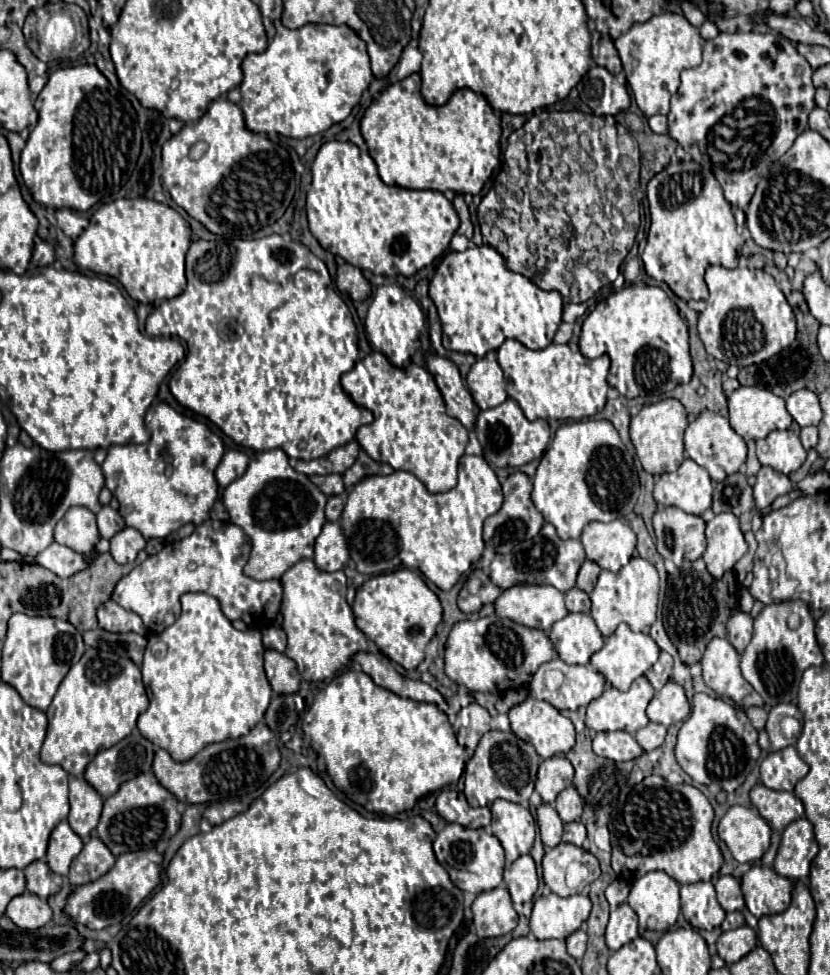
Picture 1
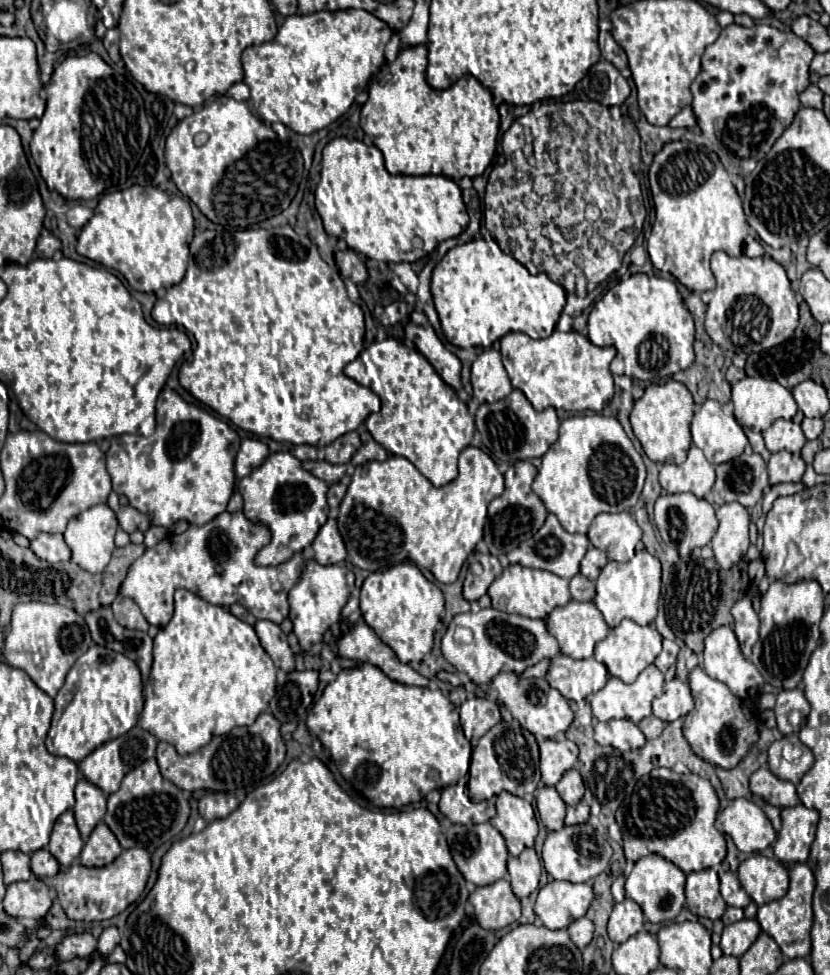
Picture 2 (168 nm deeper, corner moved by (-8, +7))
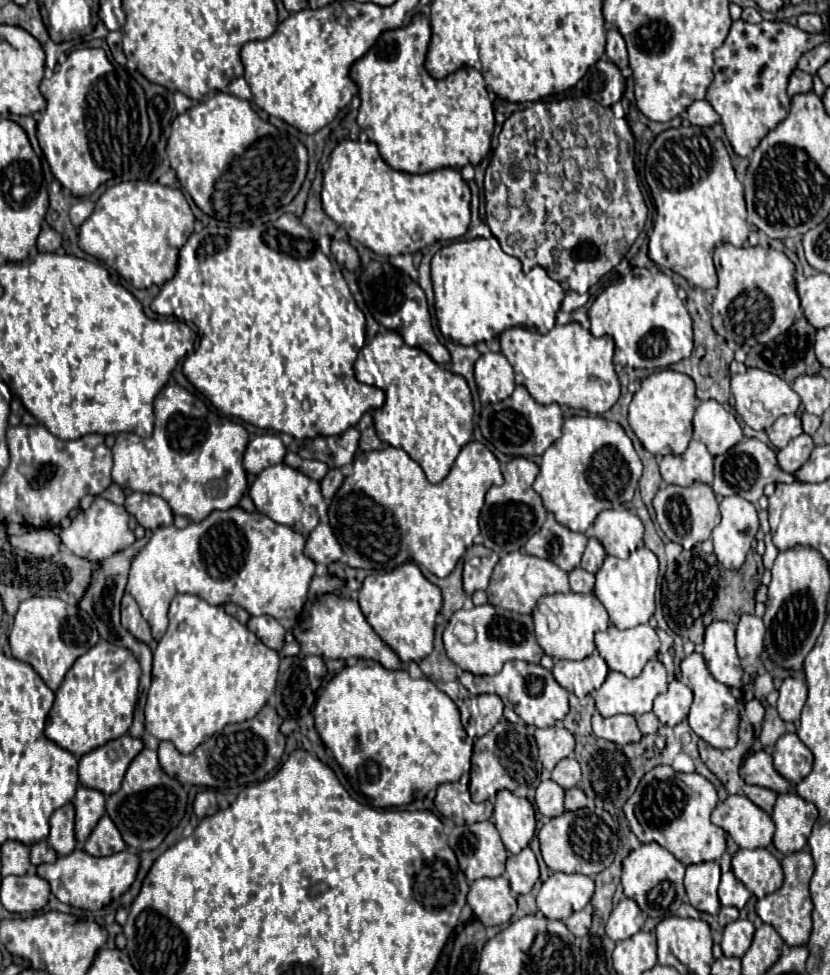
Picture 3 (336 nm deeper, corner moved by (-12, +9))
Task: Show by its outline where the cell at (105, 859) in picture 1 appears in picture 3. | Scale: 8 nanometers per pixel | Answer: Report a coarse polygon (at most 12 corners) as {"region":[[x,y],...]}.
{"region":[[103,816],[85,852],[111,856],[123,852],[127,844],[109,816]]}

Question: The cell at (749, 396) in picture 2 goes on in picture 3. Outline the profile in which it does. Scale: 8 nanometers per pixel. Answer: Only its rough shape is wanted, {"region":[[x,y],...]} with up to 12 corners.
{"region":[[759,368],[731,378],[735,412],[753,430],[795,414],[801,398]]}

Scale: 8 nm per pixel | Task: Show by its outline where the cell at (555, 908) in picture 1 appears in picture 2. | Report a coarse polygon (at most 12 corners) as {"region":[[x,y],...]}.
{"region":[[553,880],[535,914],[549,930],[585,916],[593,888]]}

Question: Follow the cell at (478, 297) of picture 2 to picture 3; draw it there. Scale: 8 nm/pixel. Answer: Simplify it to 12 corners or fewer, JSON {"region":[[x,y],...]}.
{"region":[[493,236],[431,260],[439,330],[463,346],[545,334],[565,298]]}

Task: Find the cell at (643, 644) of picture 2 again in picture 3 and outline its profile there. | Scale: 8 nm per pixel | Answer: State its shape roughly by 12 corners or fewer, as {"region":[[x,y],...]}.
{"region":[[649,624],[609,626],[595,646],[609,670],[635,678],[661,642]]}

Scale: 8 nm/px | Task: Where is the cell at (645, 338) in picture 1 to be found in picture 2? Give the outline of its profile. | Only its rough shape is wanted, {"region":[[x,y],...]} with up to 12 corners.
{"region":[[633,274],[591,310],[613,374],[659,382],[693,364],[671,280]]}

